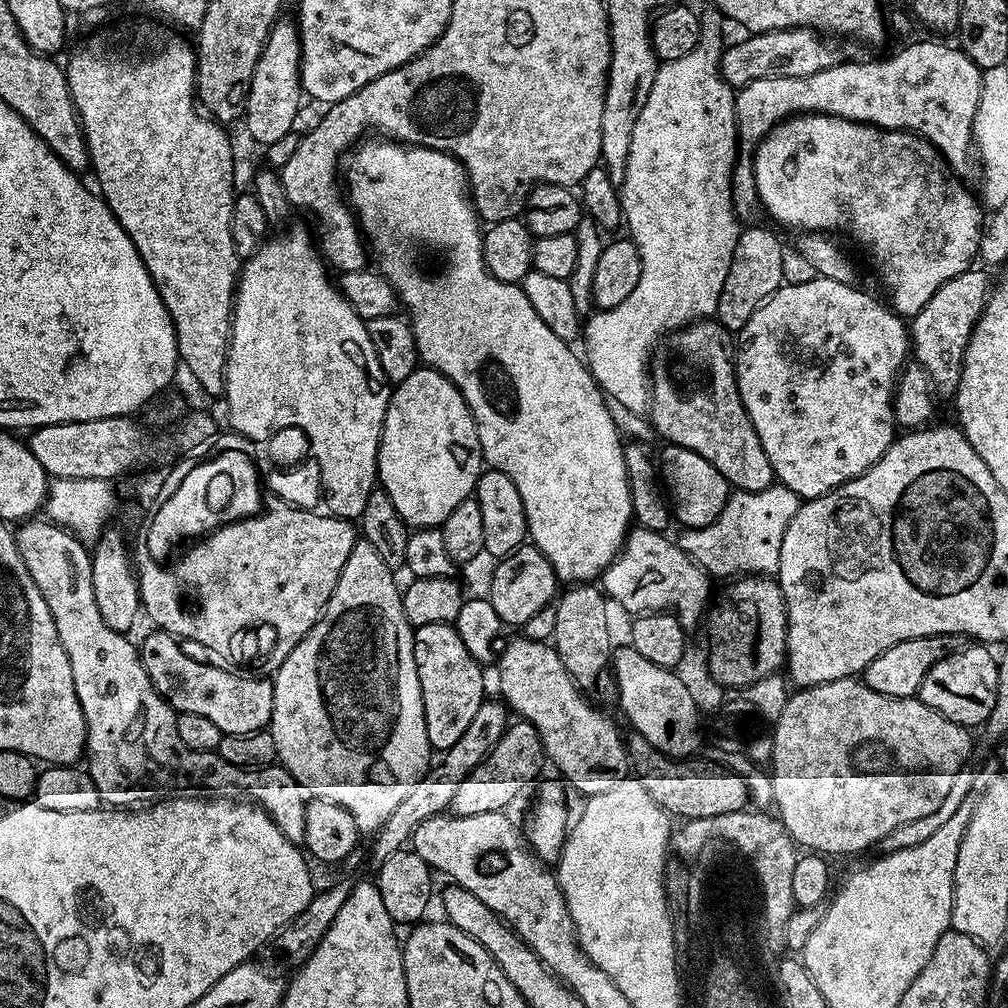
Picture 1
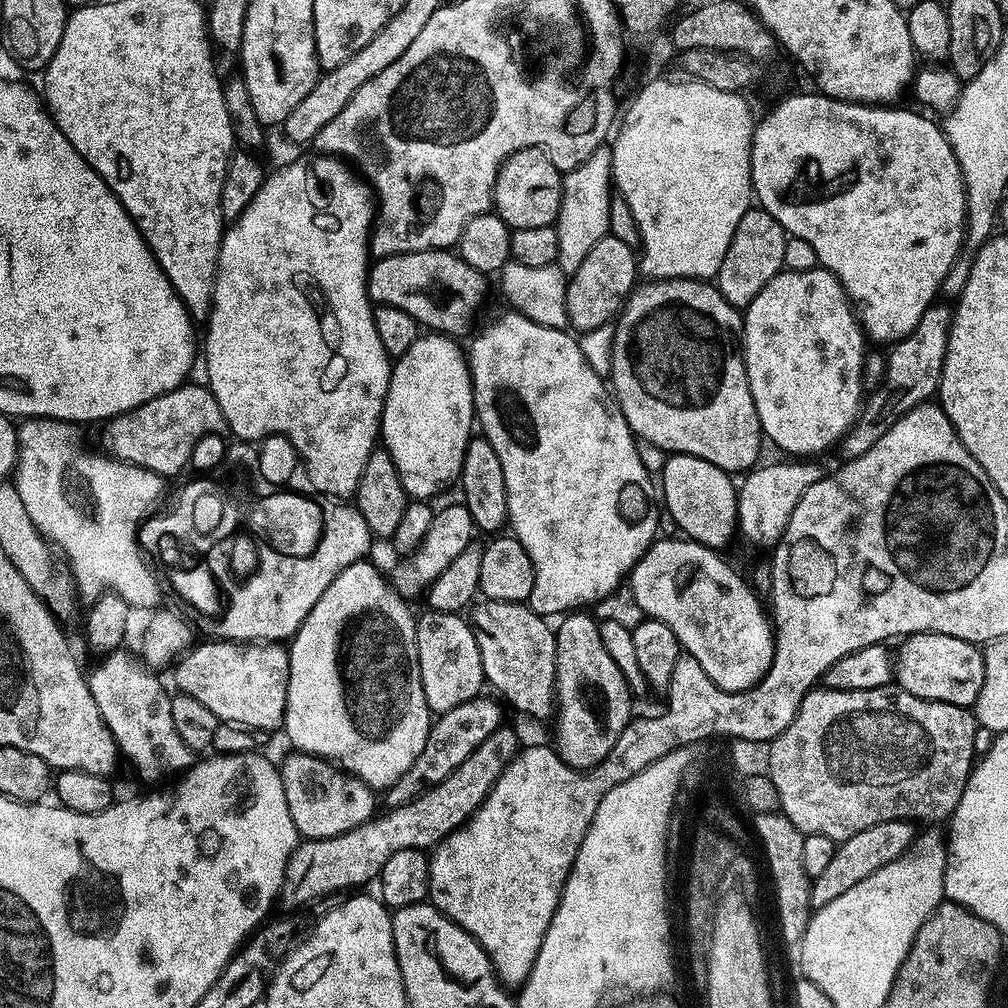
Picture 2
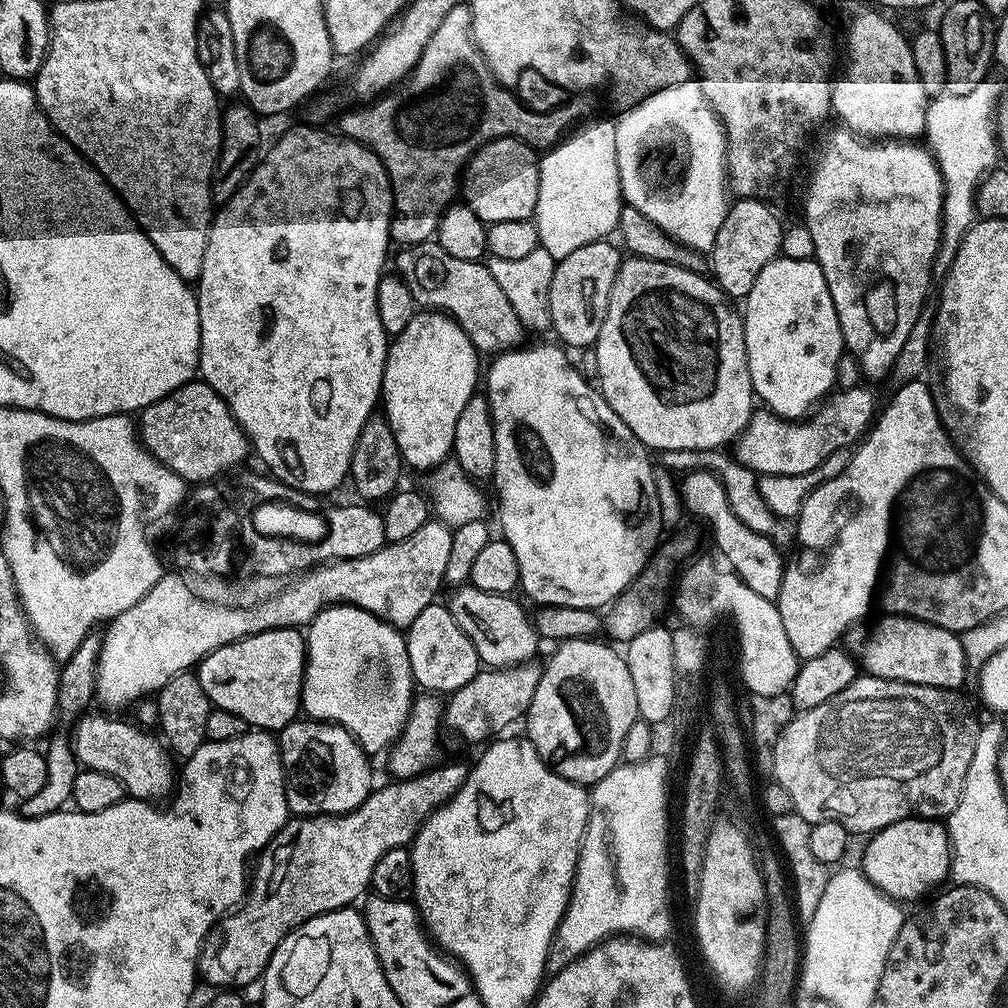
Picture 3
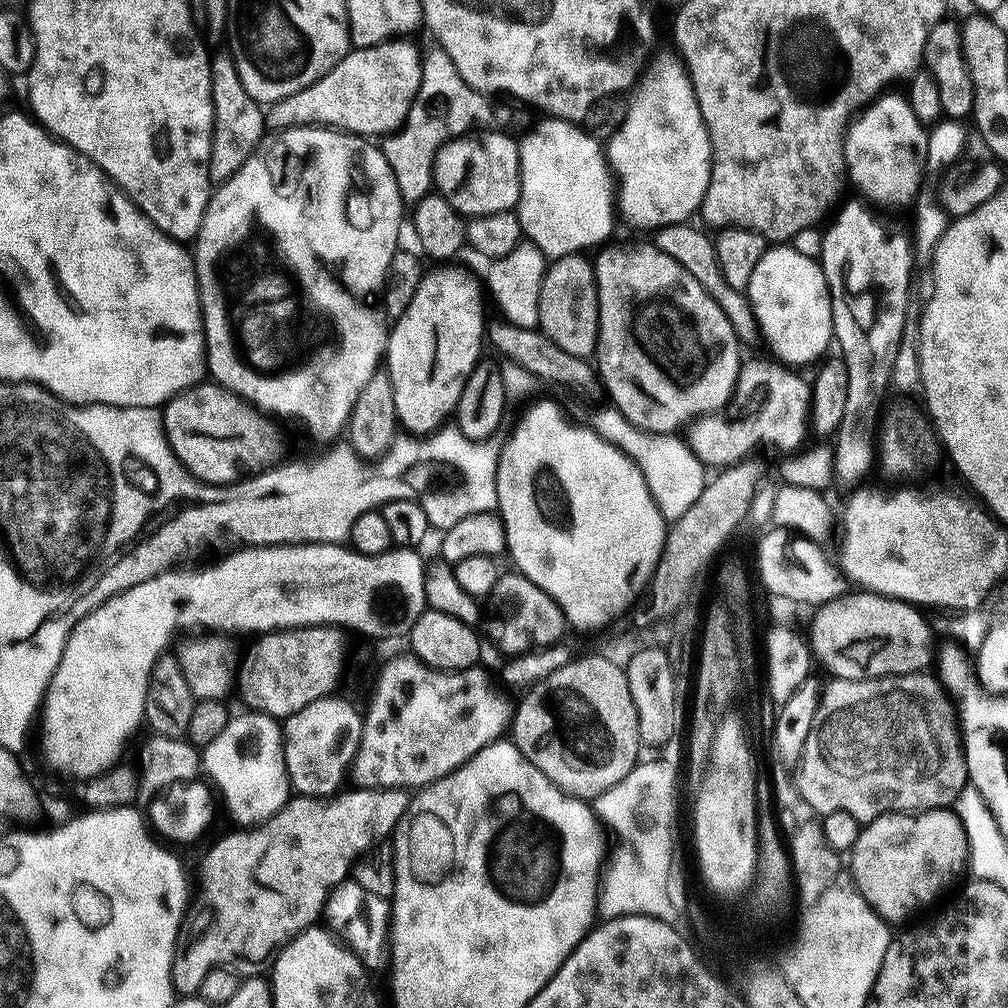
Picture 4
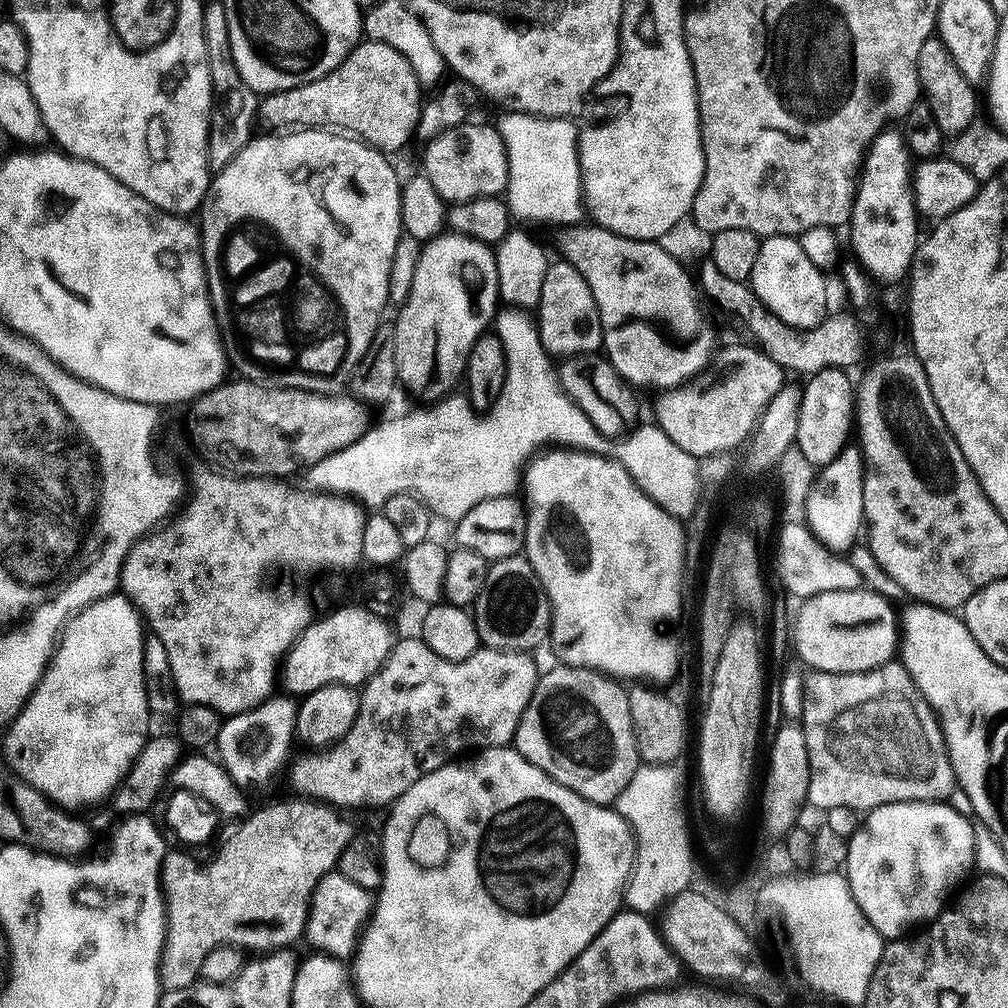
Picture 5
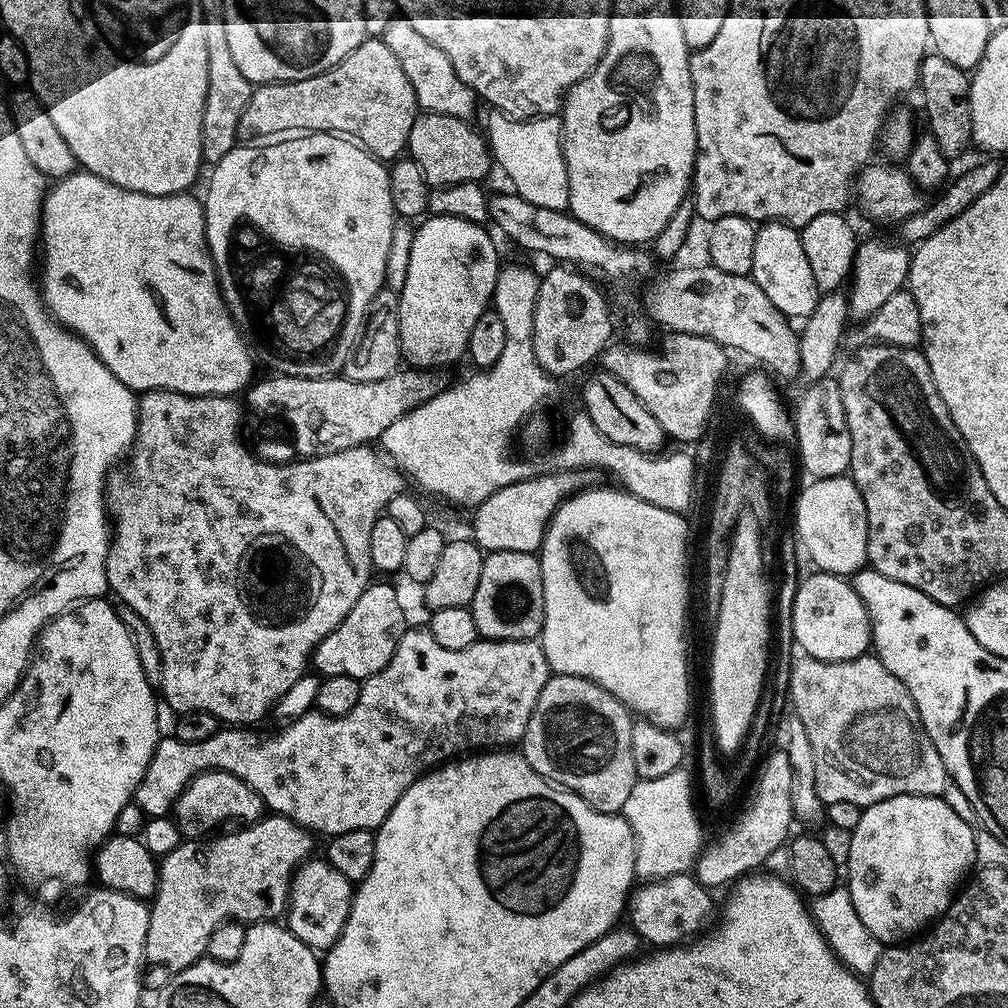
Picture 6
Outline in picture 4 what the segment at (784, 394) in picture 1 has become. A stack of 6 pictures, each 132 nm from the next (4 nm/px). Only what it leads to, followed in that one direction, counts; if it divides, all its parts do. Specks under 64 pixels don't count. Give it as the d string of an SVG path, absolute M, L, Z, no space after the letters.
M784 242L765 247L762 258L758 258L758 266L754 266L754 274L750 274L746 295L759 335L762 340L764 336L769 350L781 365L815 365L829 351L828 344L830 348L834 340L832 295L828 292L824 269L817 261L806 258L806 254L798 254L798 250Z

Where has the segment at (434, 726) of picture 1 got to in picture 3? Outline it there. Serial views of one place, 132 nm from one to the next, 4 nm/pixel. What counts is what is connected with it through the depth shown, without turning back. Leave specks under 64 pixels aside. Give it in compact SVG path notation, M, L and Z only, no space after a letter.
M434 602L414 618L414 622L406 629L406 650L410 658L410 670L413 681L420 684L428 694L451 694L466 686L470 678L481 671L482 665L474 642L466 638L466 634L454 622L454 614L450 614L447 603Z

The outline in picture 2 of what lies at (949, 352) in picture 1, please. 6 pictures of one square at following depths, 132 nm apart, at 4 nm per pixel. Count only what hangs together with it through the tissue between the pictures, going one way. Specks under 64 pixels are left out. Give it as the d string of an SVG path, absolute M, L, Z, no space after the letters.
M933 303L931 308L925 310L918 326L914 326L909 336L903 336L891 345L892 353L887 353L884 362L883 380L877 388L867 393L860 415L839 445L838 452L841 452L844 460L853 460L866 454L866 450L870 450L870 446L874 446L874 442L878 442L878 438L890 430L898 416L906 414L914 406L929 403L937 395L940 370L948 345L948 325L952 323L952 308L940 303Z

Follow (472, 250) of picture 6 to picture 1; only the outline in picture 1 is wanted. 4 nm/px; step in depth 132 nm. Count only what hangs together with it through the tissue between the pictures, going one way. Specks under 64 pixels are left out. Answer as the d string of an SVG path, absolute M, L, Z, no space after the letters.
M418 366L401 384L392 388L392 396L388 399L376 459L379 487L390 498L390 502L394 502L394 510L398 510L409 529L440 528L444 520L450 518L454 506L475 493L481 471L480 439L476 420L472 417L467 402L438 369Z

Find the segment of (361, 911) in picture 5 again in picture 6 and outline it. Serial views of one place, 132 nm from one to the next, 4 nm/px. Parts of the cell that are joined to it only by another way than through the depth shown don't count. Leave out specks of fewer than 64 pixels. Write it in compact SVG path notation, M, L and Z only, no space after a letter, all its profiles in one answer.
M316 859L305 860L292 874L292 885L288 888L286 927L306 946L310 946L314 950L327 950L334 946L334 942L340 937L346 926L346 918L350 914L352 905L354 884L353 881L342 878L342 874L338 874L338 870L334 870L334 866L330 866L327 859Z

